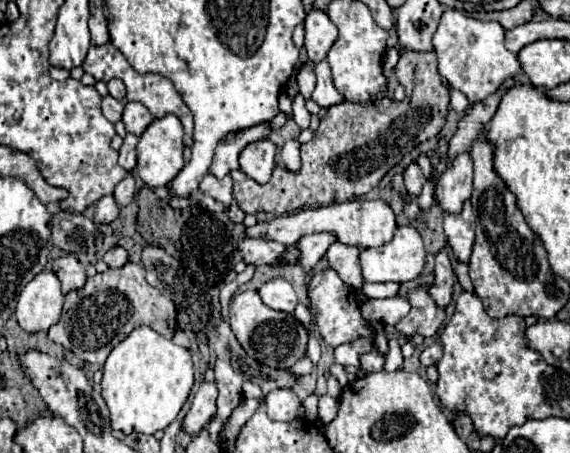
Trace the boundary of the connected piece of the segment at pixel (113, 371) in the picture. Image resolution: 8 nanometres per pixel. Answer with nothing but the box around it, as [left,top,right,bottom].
[100,327,194,435]

